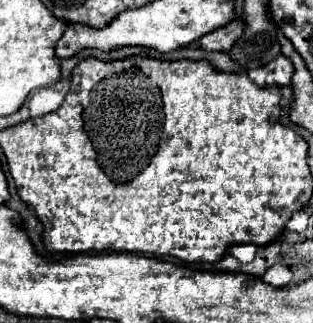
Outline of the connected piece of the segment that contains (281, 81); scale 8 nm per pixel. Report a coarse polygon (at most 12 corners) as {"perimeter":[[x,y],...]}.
{"perimeter":[[287,56],[267,64],[267,86],[287,86],[295,74]]}

